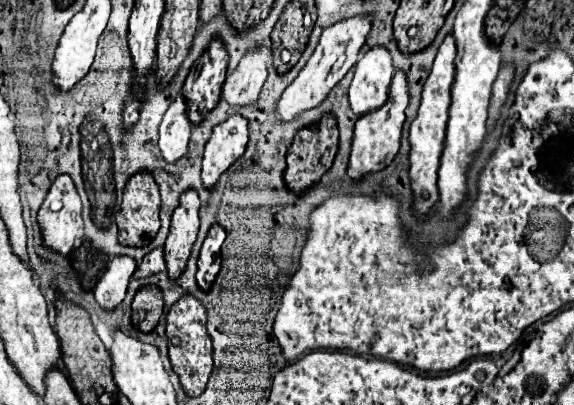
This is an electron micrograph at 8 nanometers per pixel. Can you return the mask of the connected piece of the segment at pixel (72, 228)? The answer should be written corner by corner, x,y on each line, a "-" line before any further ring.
60,174
40,212
38,212
38,222
40,222
40,228
42,228
42,238
44,238
44,246
60,252
60,254
70,254
74,248
78,248
82,244
82,238
84,238
84,224
82,224
82,200
76,192
76,186
72,182
72,178
68,174

